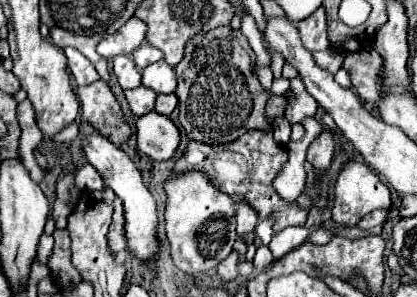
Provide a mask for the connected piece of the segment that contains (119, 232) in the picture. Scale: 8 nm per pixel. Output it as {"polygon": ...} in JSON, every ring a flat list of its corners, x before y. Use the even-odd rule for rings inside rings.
{"polygon":[[116,198,116,200,114,200,114,220,112,220,112,224,110,224,110,232,108,232,108,244,110,244,110,250,112,250,114,254,126,248,124,224,126,224,126,218,124,218,124,206,122,206,120,198]]}

